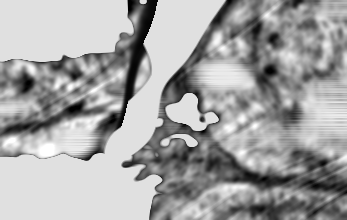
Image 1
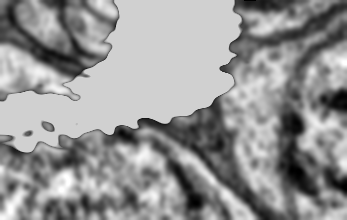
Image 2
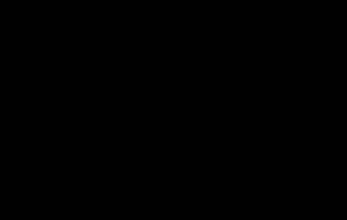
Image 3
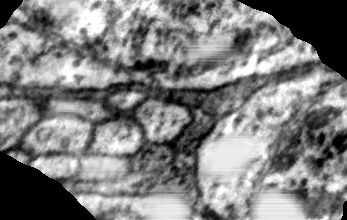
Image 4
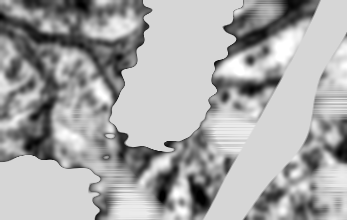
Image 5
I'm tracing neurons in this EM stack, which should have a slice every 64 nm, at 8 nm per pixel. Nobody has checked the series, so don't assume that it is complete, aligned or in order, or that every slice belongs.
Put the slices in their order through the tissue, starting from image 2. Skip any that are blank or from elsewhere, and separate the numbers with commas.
2, 4, 5, 1

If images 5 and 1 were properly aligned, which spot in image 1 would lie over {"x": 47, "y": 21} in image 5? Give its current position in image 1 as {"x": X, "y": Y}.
{"x": 293, "y": 190}

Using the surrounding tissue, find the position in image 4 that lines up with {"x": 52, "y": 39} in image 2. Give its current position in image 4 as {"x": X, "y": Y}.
{"x": 34, "y": 107}

